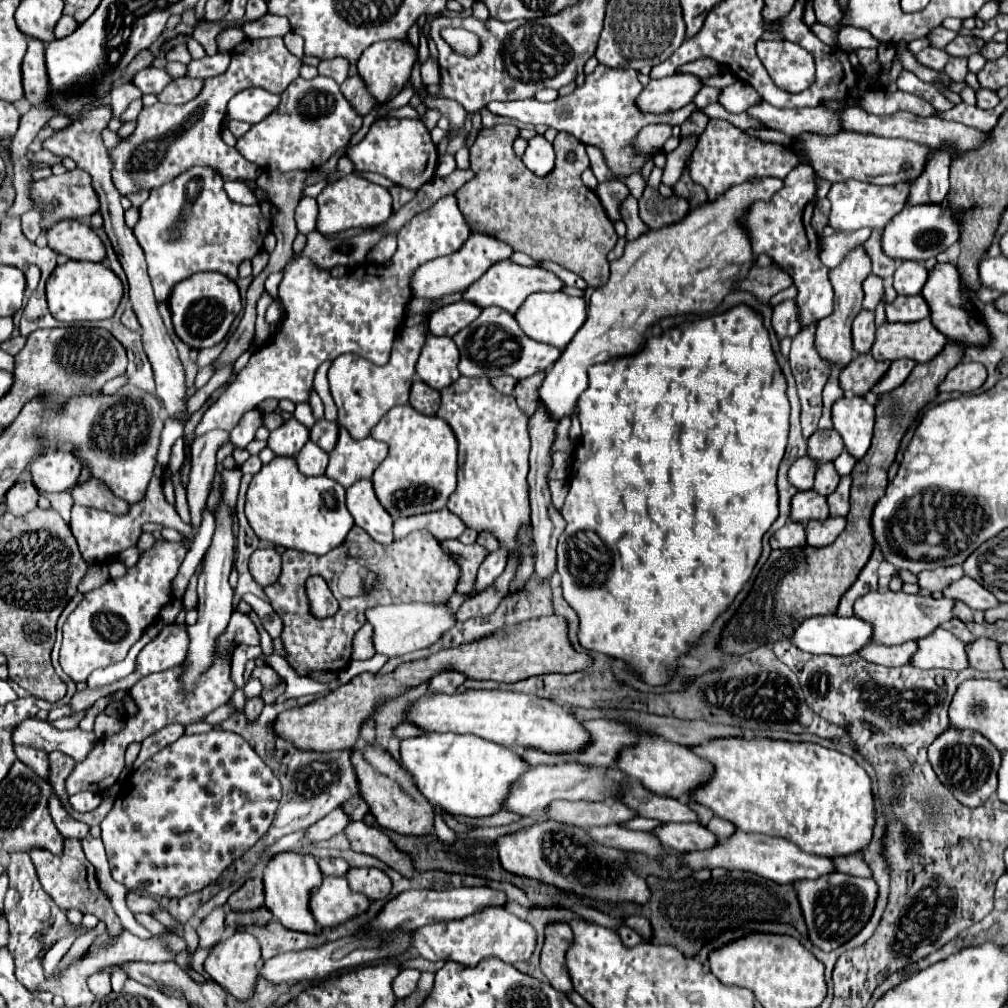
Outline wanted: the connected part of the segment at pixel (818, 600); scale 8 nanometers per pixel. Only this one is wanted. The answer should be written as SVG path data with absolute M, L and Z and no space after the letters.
M949 341L945 349L933 357L933 361L919 363L907 377L903 385L897 389L883 393L875 403L875 435L871 449L867 455L857 461L851 477L851 511L847 515L845 531L825 547L817 547L809 551L809 545L797 549L775 549L769 561L763 565L759 577L753 583L753 591L739 607L737 615L731 619L727 629L723 631L723 649L733 655L749 653L761 645L771 645L779 639L791 637L793 629L805 621L805 617L815 615L833 615L837 613L837 605L849 585L855 581L857 573L867 565L871 551L875 547L873 529L871 529L871 513L873 505L885 495L887 489L887 471L895 461L901 439L907 433L909 425L915 421L917 413L931 403L939 395L939 383L945 375L961 363L963 343Z

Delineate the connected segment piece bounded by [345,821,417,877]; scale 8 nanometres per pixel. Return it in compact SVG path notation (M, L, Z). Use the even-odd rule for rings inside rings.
M353 821L347 825L345 833L351 841L353 851L377 857L379 861L387 863L391 869L395 869L403 877L415 877L417 875L417 871L411 863L411 857L407 853L401 853L381 829L367 827L363 821Z

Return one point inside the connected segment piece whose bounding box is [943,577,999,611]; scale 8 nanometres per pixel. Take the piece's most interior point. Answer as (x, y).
(967, 590)

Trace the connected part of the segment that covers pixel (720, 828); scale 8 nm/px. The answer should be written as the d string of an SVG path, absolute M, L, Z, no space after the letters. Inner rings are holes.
M713 817L713 819L707 823L707 829L709 829L709 831L713 831L719 839L731 837L731 835L737 831L737 827L735 827L731 821L721 819L721 817Z

